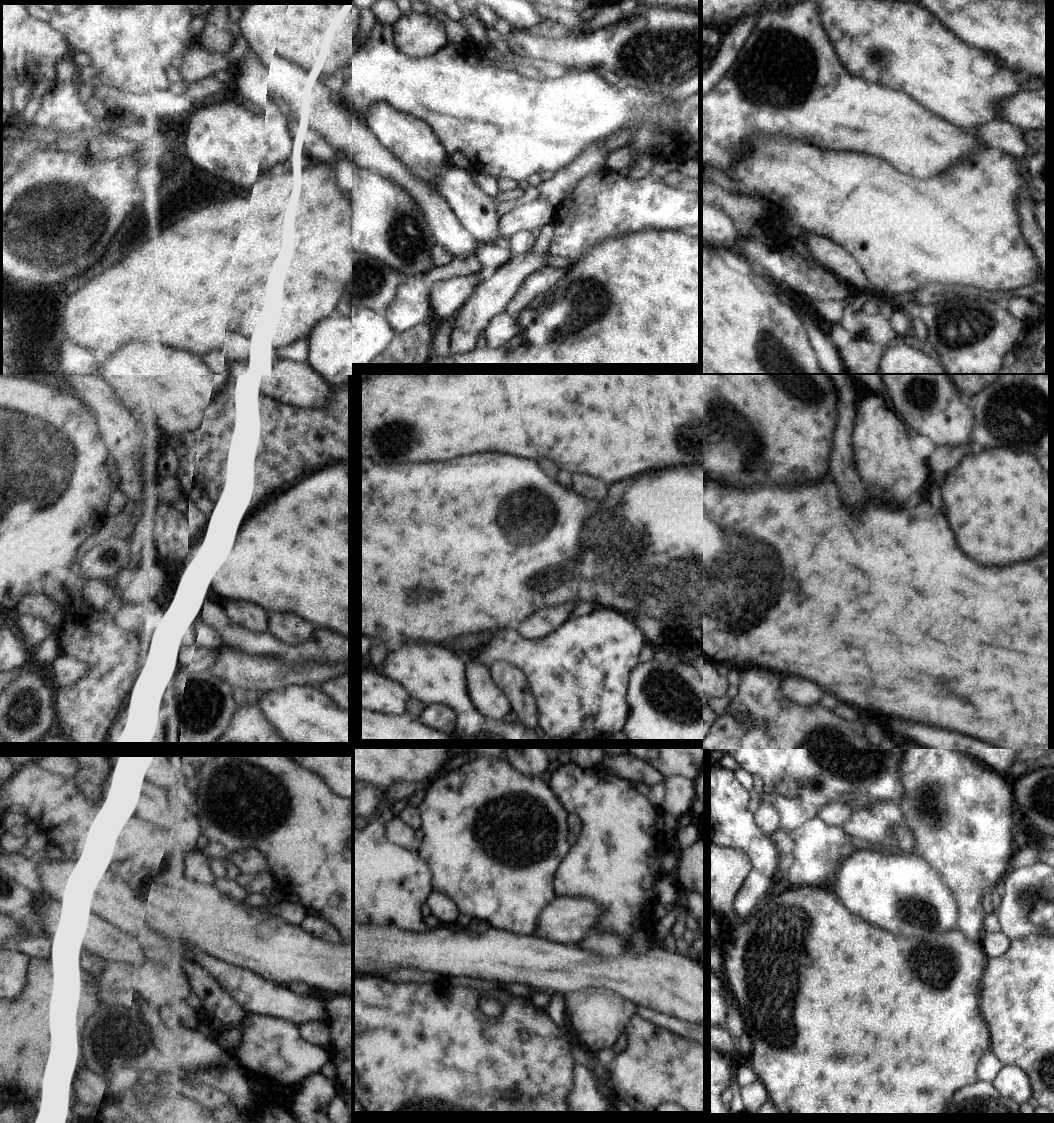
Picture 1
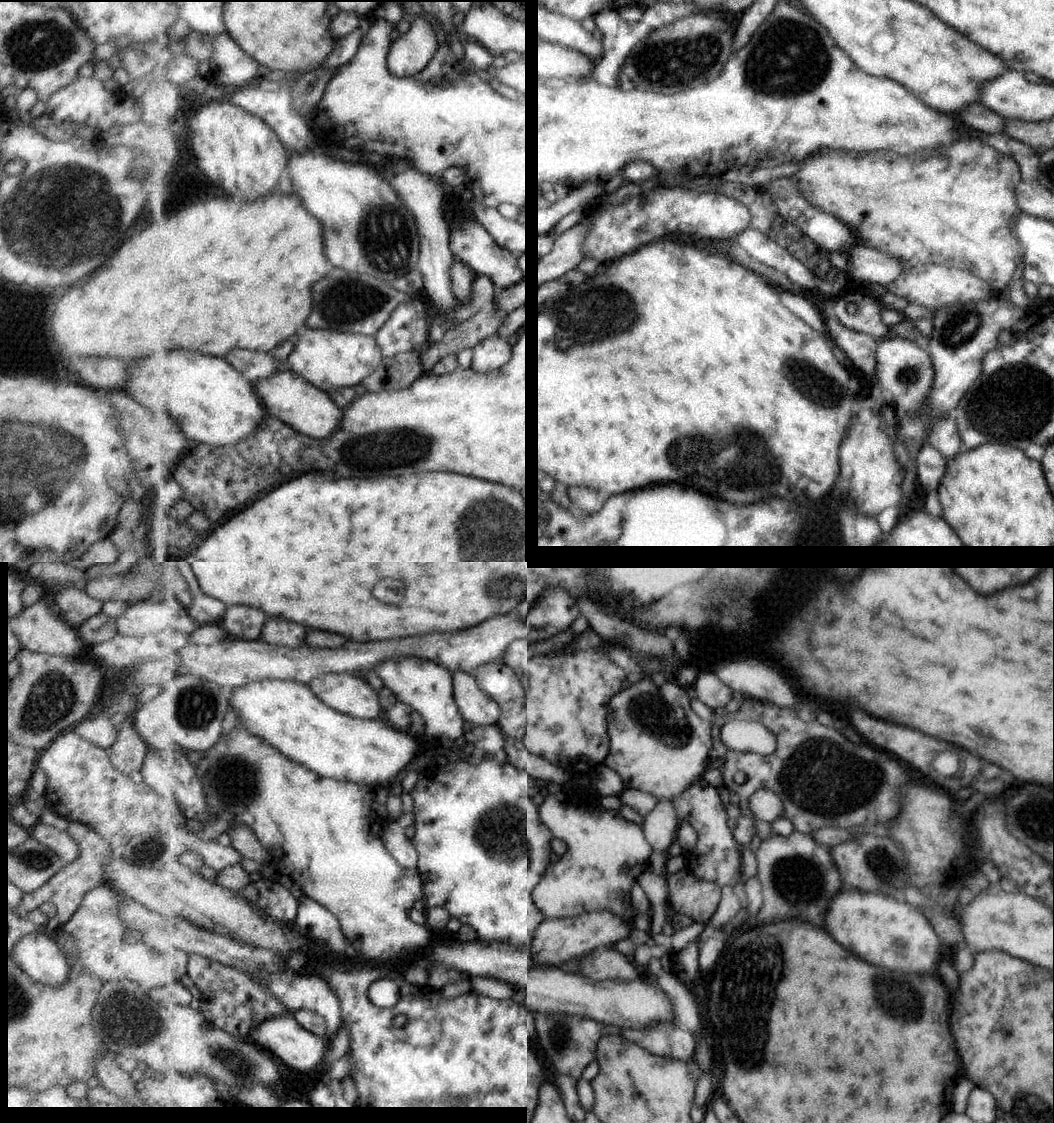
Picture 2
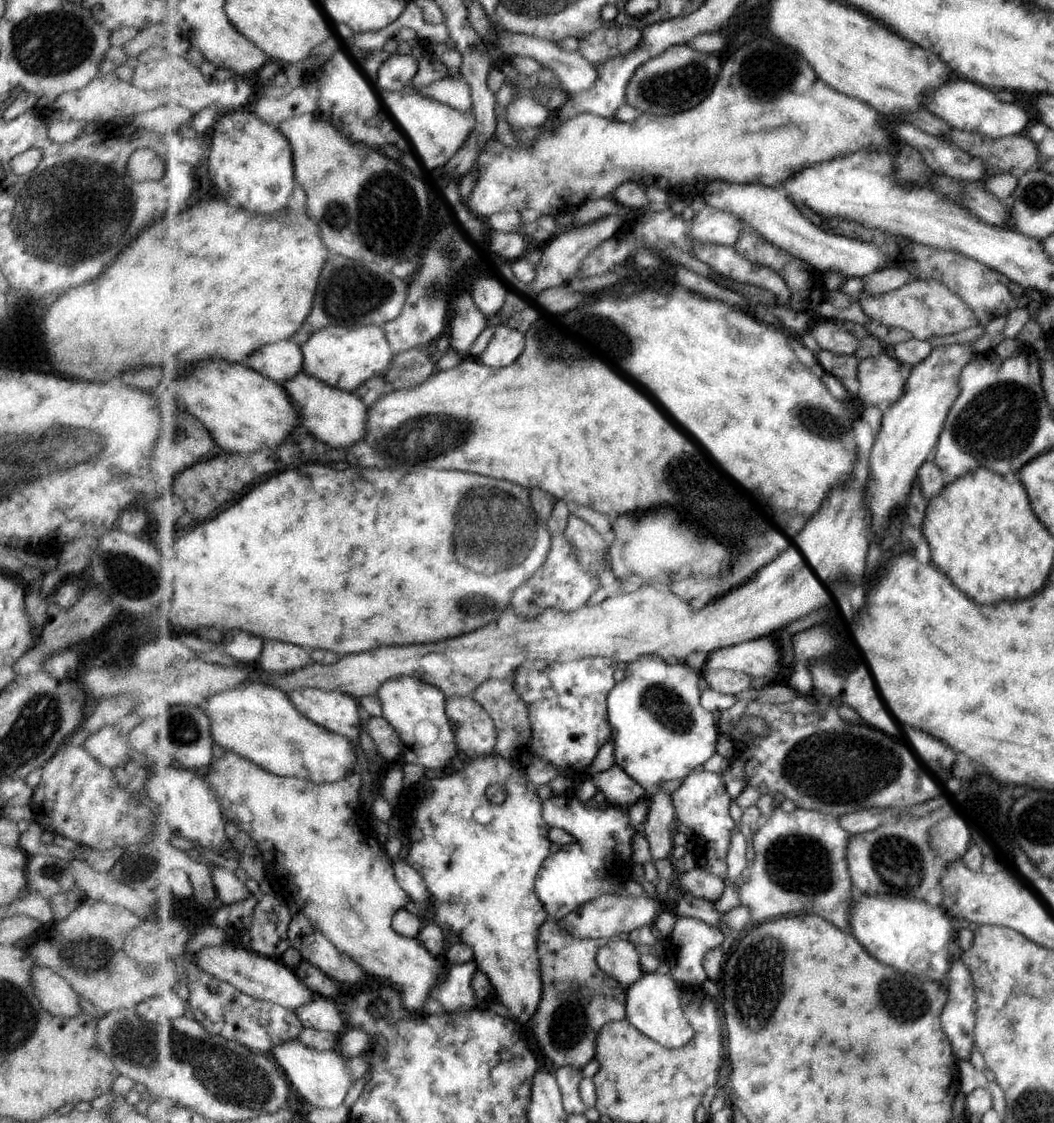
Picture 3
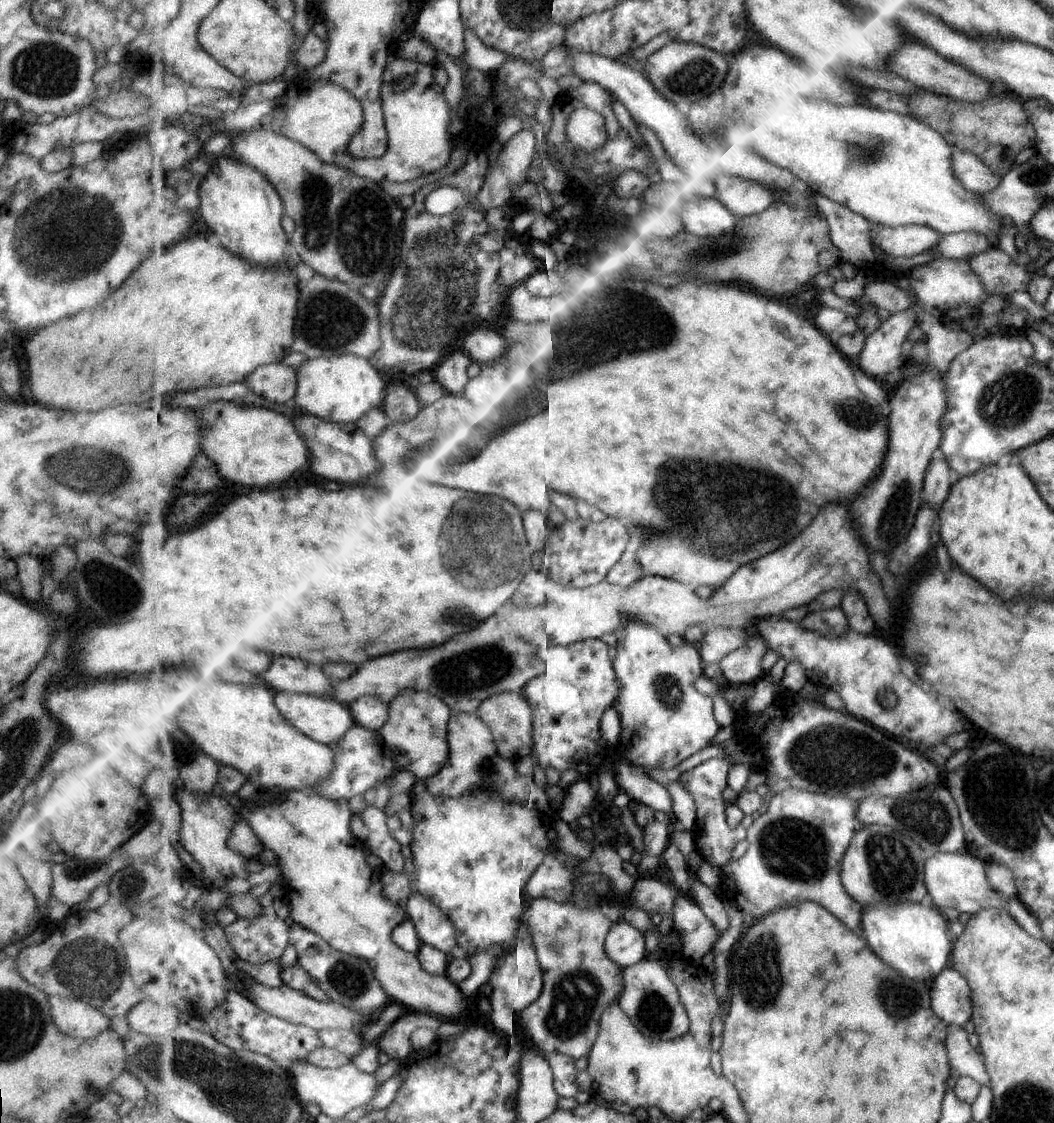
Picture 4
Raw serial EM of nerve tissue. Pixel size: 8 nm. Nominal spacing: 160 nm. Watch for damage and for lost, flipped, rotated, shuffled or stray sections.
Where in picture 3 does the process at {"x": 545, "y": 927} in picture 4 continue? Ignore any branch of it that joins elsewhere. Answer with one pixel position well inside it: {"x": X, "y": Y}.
{"x": 580, "y": 999}

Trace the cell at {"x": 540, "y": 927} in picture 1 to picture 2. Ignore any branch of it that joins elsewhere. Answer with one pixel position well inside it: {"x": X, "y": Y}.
{"x": 557, "y": 940}

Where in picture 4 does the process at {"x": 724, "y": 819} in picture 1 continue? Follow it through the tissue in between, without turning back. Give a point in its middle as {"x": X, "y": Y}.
{"x": 716, "y": 840}

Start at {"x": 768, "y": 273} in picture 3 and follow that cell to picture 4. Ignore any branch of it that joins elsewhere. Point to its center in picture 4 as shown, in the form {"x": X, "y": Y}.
{"x": 708, "y": 217}

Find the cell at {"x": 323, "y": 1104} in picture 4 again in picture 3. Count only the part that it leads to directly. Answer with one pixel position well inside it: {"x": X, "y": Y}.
{"x": 321, "y": 1077}

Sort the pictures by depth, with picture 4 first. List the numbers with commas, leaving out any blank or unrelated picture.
4, 3, 2, 1

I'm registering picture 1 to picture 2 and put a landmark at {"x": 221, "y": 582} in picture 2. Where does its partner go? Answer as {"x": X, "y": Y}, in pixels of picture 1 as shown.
{"x": 226, "y": 585}

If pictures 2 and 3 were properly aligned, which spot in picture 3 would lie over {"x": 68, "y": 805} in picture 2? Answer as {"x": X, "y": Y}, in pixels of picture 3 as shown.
{"x": 62, "y": 820}

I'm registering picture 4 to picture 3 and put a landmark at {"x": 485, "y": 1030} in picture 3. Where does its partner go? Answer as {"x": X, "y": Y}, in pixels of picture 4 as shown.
{"x": 487, "y": 1041}

